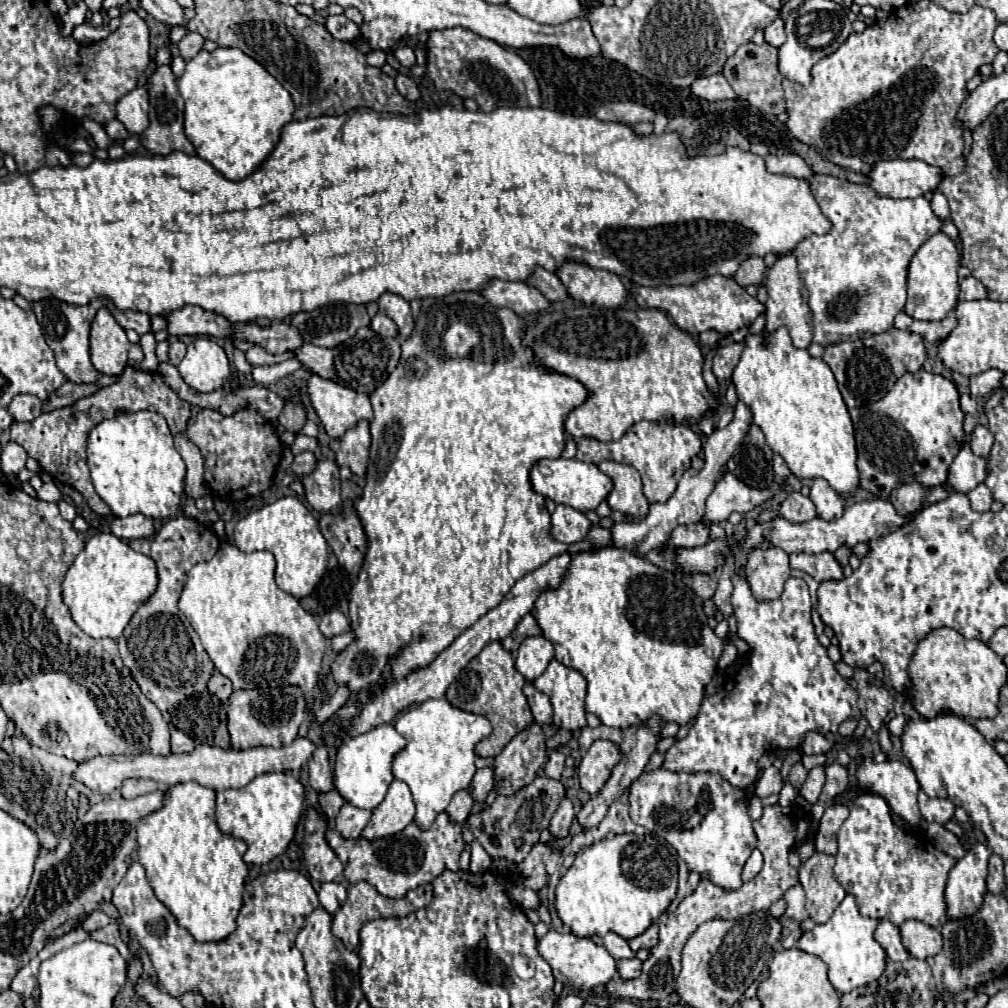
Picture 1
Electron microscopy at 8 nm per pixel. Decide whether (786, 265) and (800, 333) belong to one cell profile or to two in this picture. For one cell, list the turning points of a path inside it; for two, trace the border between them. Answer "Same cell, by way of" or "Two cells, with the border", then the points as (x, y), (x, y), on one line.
Same cell, by way of (793, 294), (790, 312)

